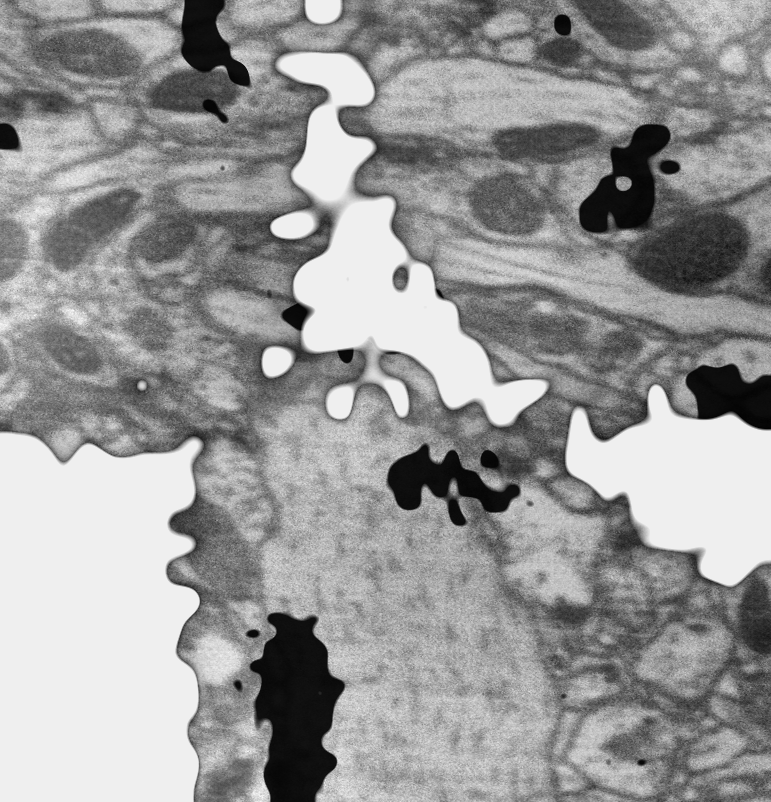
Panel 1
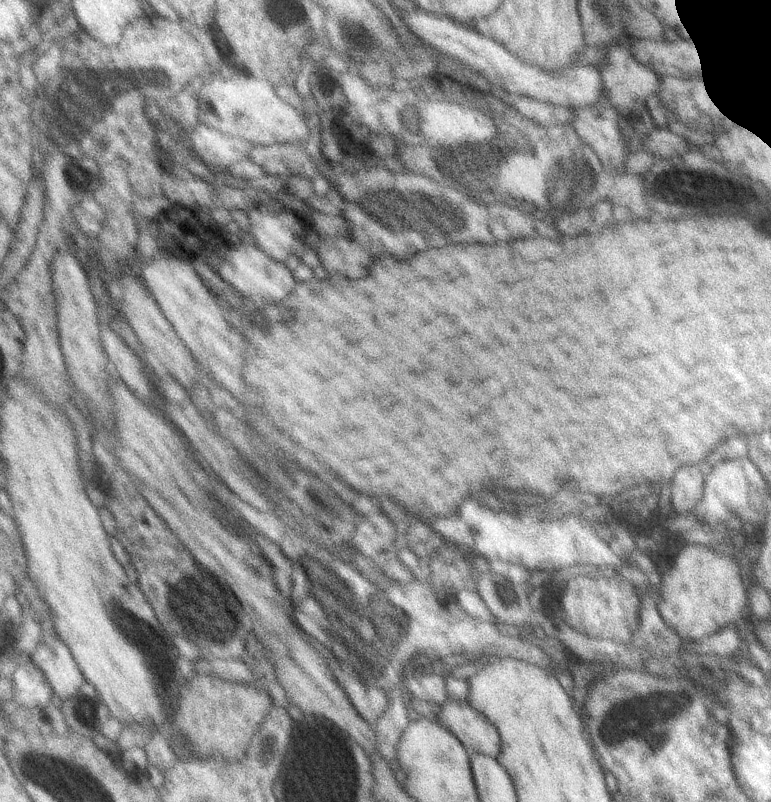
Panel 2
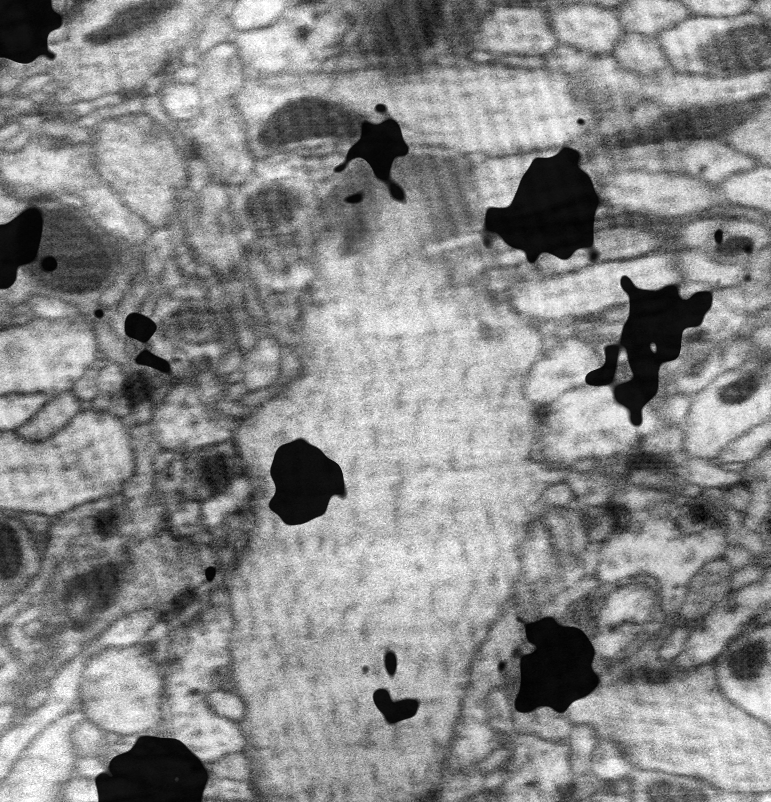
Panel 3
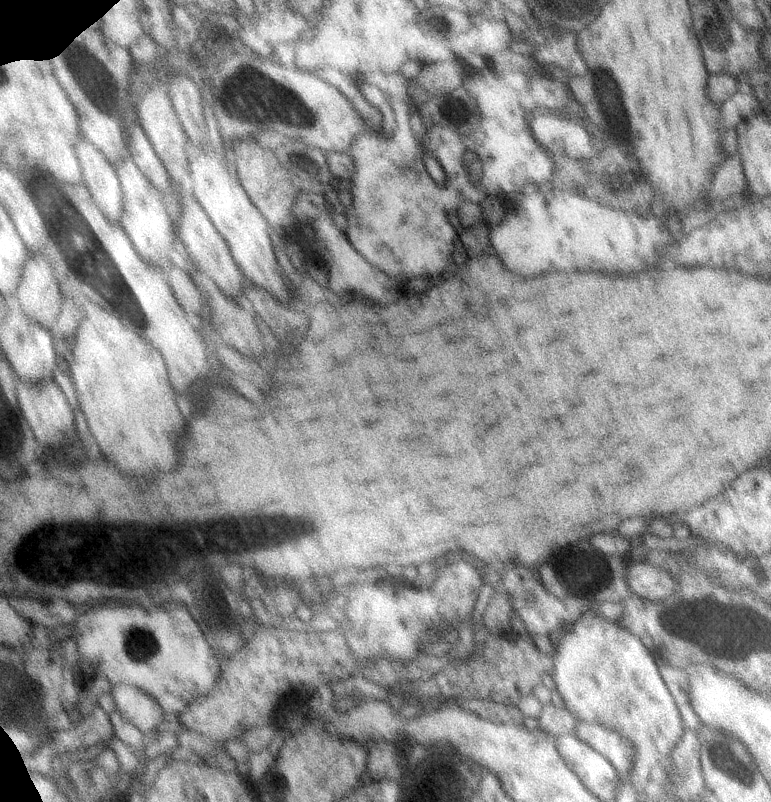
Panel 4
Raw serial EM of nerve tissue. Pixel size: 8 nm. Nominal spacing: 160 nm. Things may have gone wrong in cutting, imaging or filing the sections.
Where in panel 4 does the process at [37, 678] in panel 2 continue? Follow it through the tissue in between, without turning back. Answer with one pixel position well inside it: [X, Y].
[142, 712]

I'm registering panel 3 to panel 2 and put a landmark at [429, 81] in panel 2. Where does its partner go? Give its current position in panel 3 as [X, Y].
[676, 609]

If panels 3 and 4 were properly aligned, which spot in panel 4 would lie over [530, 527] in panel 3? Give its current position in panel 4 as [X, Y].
[518, 254]

